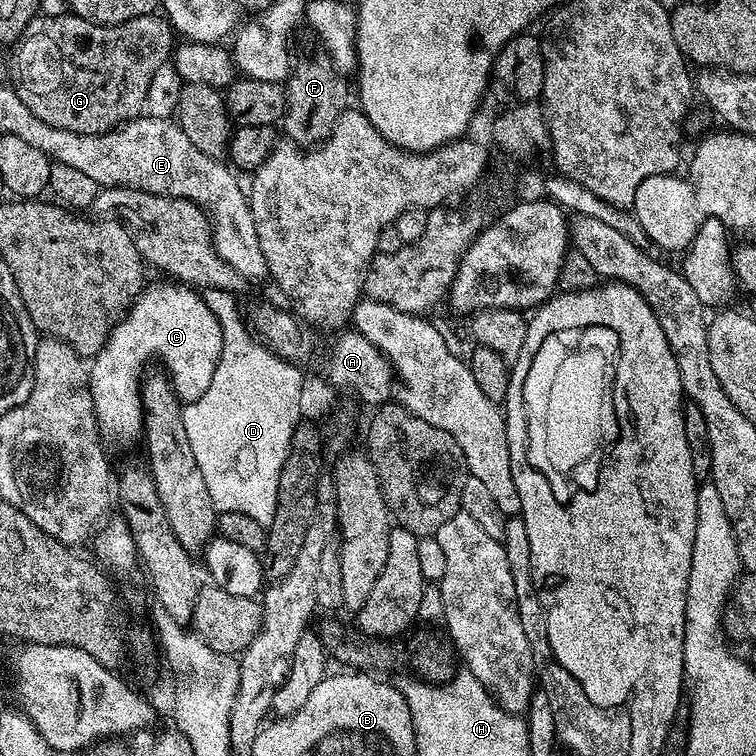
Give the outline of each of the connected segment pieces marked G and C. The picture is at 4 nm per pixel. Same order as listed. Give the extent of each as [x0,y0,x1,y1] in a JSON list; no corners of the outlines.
[[10,12,174,136],[88,282,224,448]]

